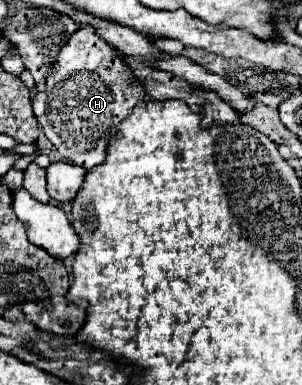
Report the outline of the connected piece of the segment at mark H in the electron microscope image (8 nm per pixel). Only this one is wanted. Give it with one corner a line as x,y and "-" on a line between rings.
90,24
74,32
64,44
52,72
46,76
46,92
32,98
38,124
64,160
86,170
104,162
108,140
116,136
118,122
130,114
137,101
148,98
144,86
132,80
128,68
124,56
100,38

